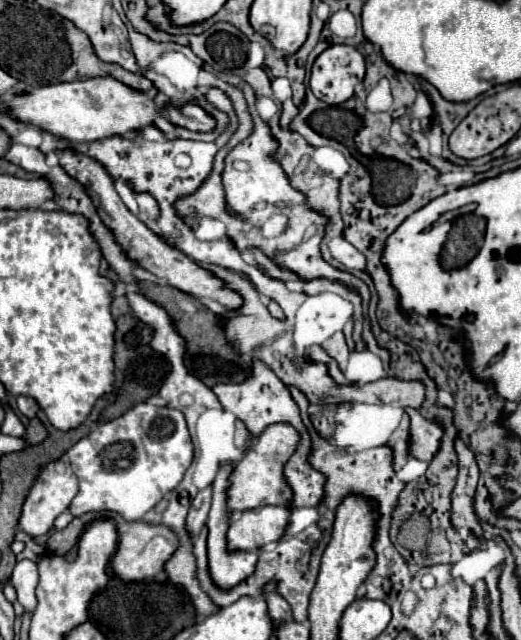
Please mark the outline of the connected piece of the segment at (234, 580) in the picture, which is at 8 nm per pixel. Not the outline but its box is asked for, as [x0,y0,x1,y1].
[206,465,258,591]

